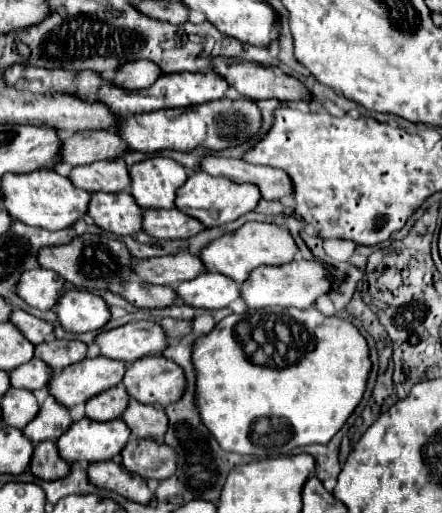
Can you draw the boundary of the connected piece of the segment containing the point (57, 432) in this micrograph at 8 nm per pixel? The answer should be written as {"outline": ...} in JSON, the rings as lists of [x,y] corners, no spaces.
{"outline":[[[47,397],[37,417],[23,429],[23,435],[31,443],[57,441],[67,431],[69,425],[71,425],[69,411],[63,405],[59,405],[53,397]]]}

